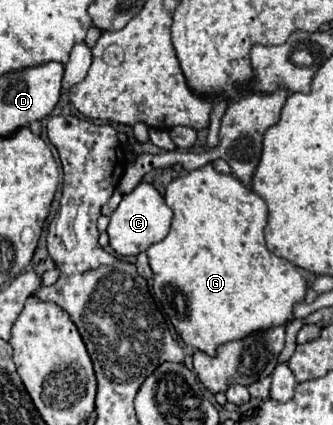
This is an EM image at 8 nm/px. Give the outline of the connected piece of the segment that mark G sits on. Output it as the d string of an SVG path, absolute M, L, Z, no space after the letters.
M206 164L176 178L166 188L164 200L174 212L170 232L146 252L154 272L154 294L172 326L188 346L208 356L216 356L216 350L222 344L292 322L292 310L296 304L304 302L308 284L300 268L266 248L264 226L268 222L268 208L258 194L246 188L232 174L220 174L212 168L212 164Z

